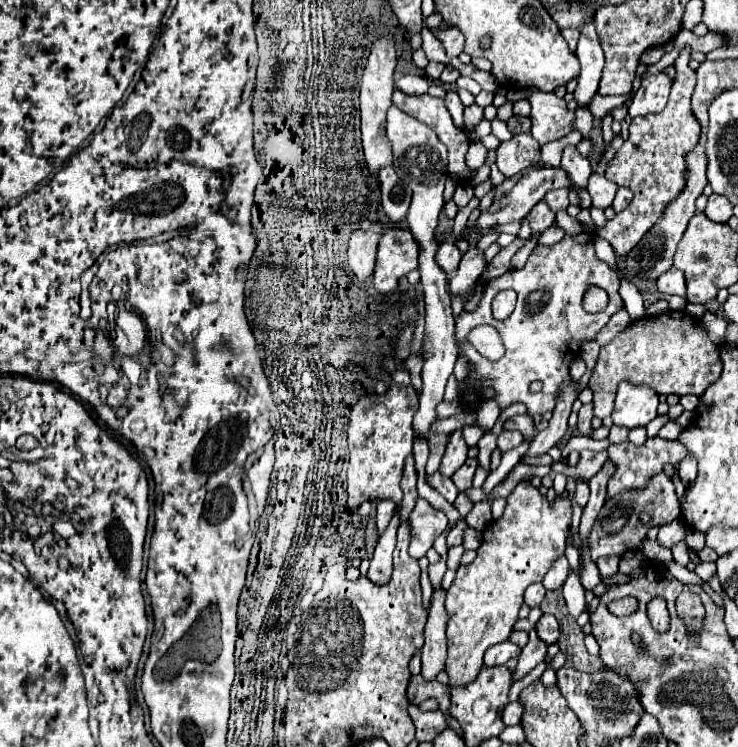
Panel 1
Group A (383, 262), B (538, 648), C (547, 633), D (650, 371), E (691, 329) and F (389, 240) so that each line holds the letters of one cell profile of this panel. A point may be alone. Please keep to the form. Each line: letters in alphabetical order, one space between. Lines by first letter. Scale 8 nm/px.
A F
B
C
D E

